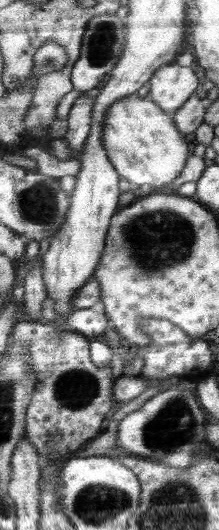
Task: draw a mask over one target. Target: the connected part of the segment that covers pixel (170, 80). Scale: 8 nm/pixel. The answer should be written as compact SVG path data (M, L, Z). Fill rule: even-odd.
M167 64L151 76L148 98L166 112L178 111L198 88L192 67Z

